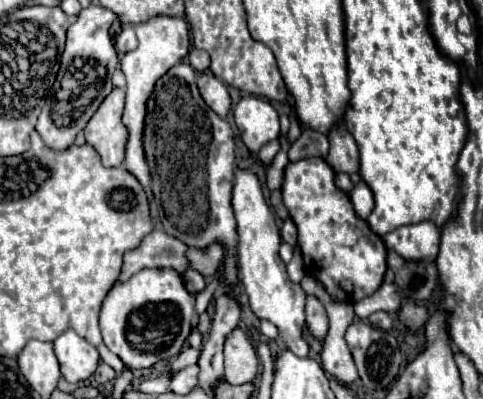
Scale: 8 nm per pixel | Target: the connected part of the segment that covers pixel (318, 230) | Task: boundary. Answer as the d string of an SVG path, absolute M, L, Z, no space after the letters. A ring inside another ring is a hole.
M305 158L285 168L283 204L297 226L305 272L313 276L335 302L357 302L371 296L387 270L387 248L365 220L361 220L349 196L333 182L333 168L323 158ZM337 286L337 290L335 290Z

